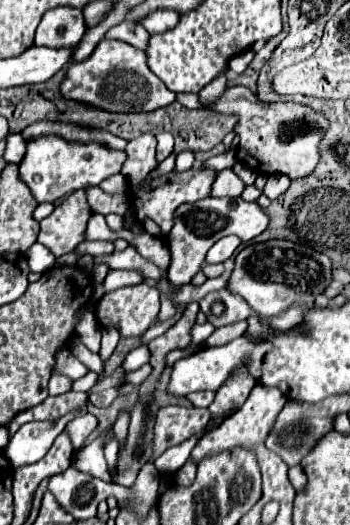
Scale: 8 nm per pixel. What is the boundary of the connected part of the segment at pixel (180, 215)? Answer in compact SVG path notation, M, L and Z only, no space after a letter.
M241 197L233 199L199 199L197 203L185 203L177 207L173 215L173 231L169 231L169 251L171 251L171 265L169 265L169 281L173 285L183 285L193 279L205 261L207 249L225 235L237 235L241 241L249 241L265 231L269 225L269 217L257 203L247 203Z

